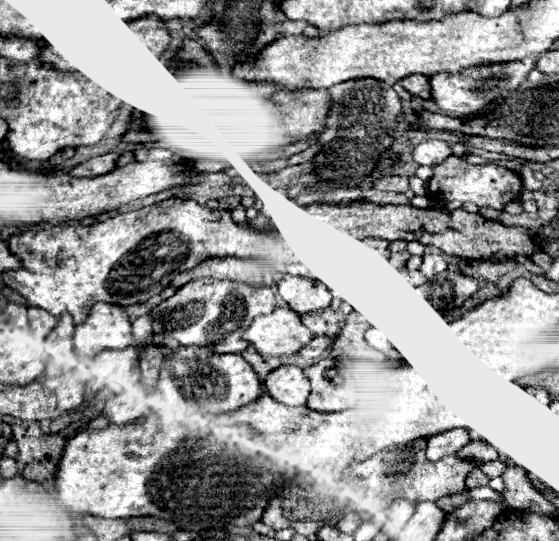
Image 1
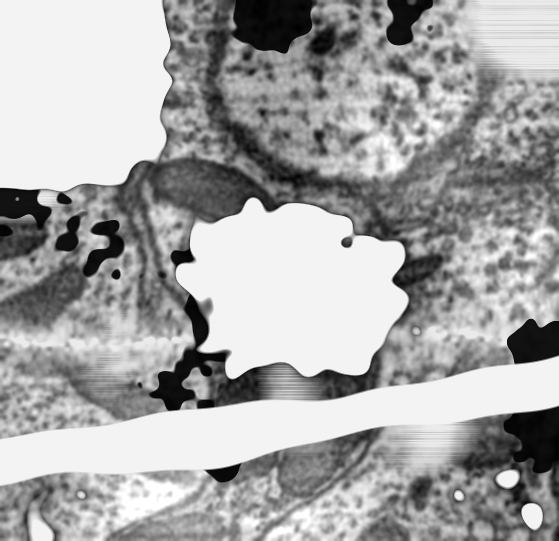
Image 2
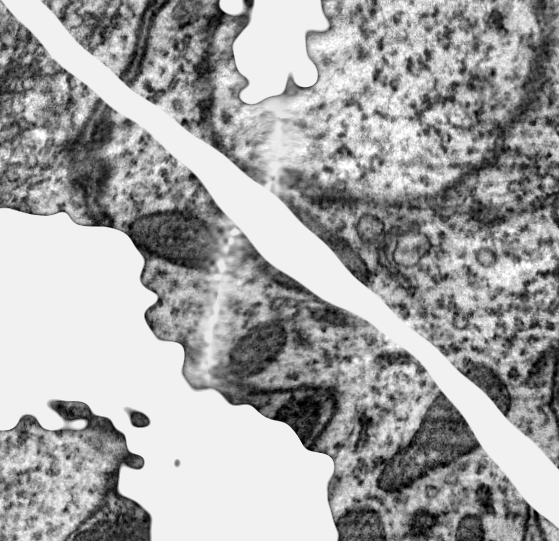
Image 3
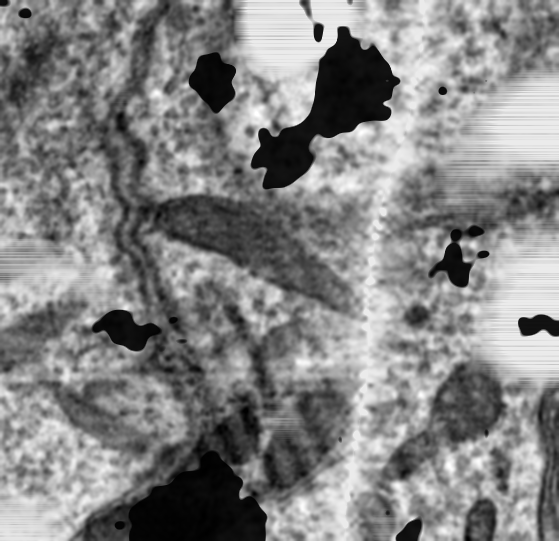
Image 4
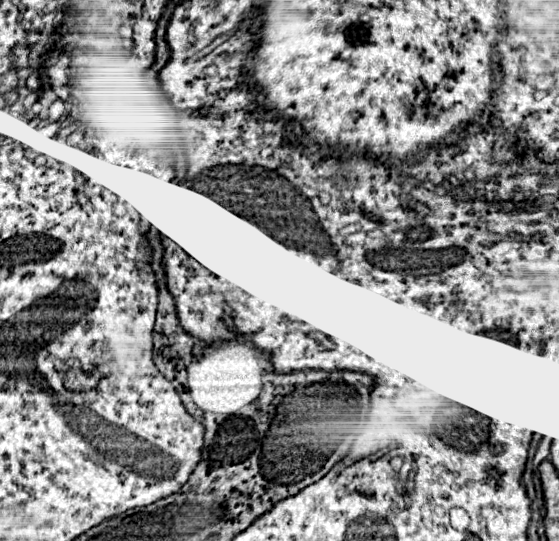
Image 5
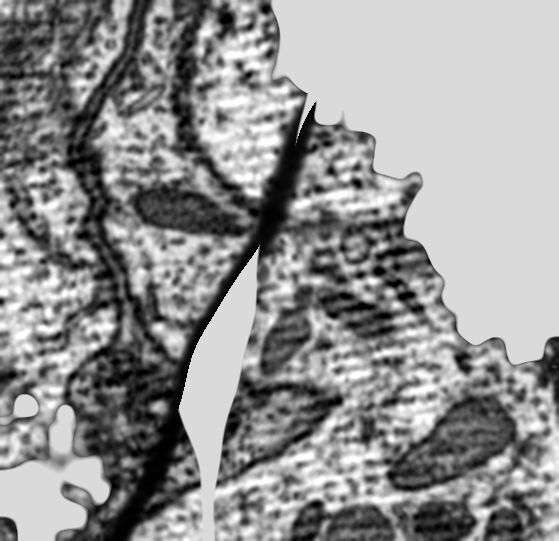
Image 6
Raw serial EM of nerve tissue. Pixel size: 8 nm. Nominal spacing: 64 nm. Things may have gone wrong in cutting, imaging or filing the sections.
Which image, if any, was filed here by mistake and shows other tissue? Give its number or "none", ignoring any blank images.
1

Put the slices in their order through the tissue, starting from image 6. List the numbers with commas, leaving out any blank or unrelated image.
6, 3, 4, 2, 5

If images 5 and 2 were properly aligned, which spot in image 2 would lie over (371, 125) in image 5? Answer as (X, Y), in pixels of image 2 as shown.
(346, 140)

